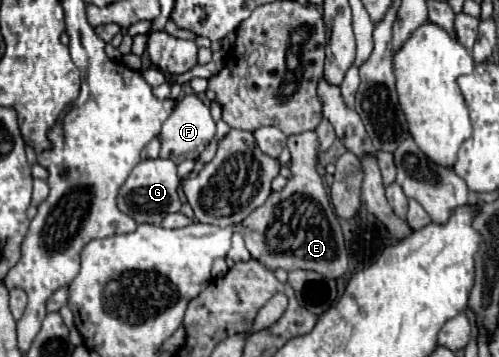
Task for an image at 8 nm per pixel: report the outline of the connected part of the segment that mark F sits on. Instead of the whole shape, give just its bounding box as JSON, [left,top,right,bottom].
[160,93,216,163]

